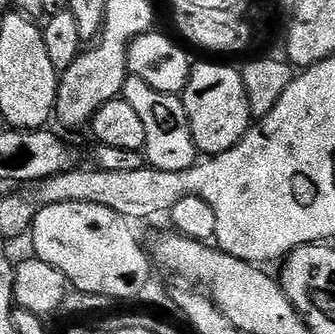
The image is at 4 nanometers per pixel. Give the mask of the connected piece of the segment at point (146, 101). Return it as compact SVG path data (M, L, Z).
M129 75L124 84L122 99L134 107L146 131L146 143L142 152L151 168L158 171L186 171L197 164L198 150L190 131L190 119L186 115L183 96L157 91L150 87L150 83Z

